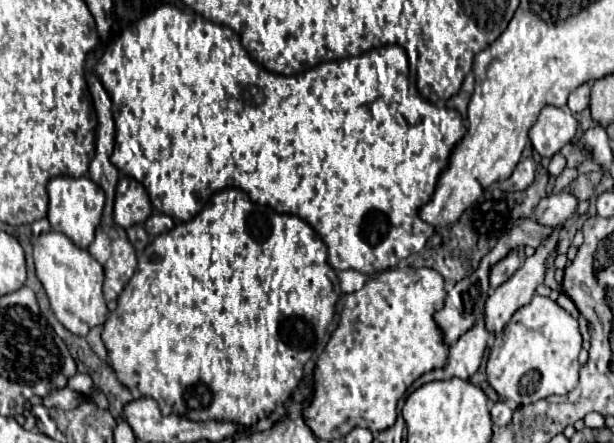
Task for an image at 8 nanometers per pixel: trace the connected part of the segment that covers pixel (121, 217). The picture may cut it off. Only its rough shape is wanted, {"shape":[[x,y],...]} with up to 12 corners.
{"shape":[[122,177],[114,221],[128,229],[152,215],[142,183]]}

